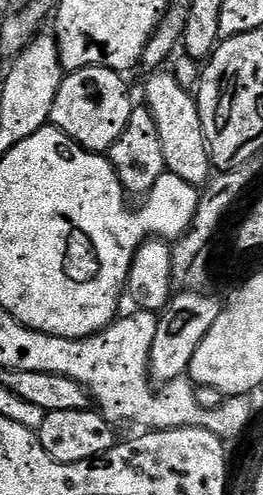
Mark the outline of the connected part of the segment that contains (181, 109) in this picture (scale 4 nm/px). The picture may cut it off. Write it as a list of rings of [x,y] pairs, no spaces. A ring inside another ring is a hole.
[[[160,69],[149,75],[152,76],[144,87],[144,99],[148,102],[145,103],[146,110],[154,117],[154,125],[158,125],[164,166],[191,187],[203,188],[213,178],[214,168],[208,155],[206,137],[202,133],[202,117],[198,113],[196,96],[184,89],[167,70]]]

